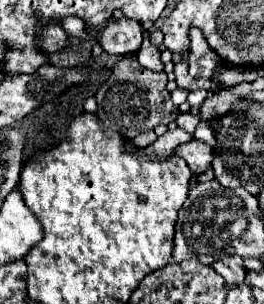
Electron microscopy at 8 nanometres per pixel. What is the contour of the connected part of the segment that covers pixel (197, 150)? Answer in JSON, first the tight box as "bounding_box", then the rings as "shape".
{"bounding_box":[174,138,212,174],"shape":[[[196,138],[190,140],[190,142],[186,142],[186,144],[182,144],[182,146],[178,146],[174,150],[174,154],[182,156],[184,162],[190,166],[190,170],[194,174],[206,172],[208,166],[210,166],[210,160],[212,160],[212,150],[204,142],[200,142]]]}

